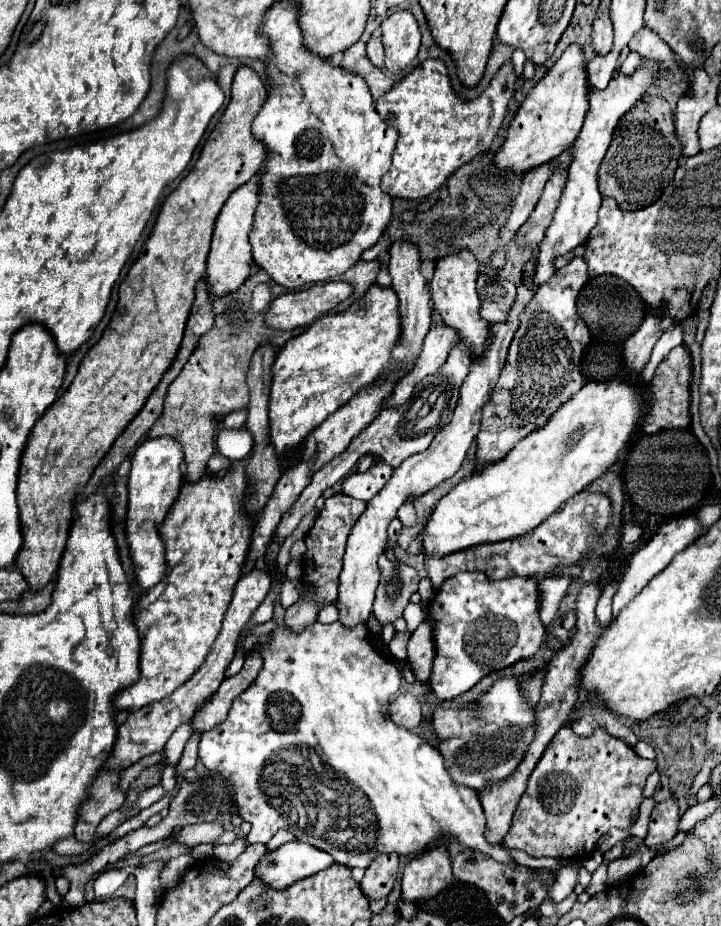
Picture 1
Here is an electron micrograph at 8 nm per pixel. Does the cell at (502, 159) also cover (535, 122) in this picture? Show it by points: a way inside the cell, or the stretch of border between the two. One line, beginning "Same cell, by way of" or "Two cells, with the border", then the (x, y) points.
Same cell, by way of (520, 142)

